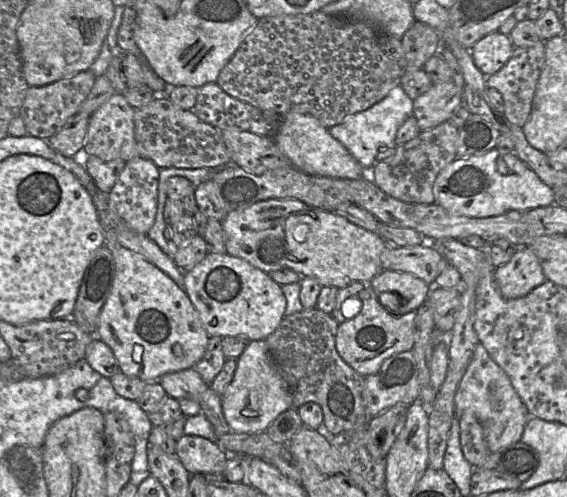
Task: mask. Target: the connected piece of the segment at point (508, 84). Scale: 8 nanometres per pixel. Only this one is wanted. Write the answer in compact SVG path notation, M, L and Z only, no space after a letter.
M540 40L532 47L515 47L505 66L486 76L486 86L496 89L503 97L506 118L519 127L524 126L531 114L536 86L545 64L545 42Z

